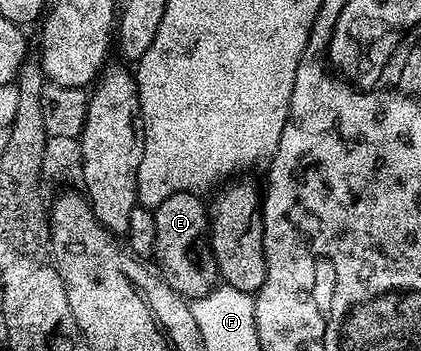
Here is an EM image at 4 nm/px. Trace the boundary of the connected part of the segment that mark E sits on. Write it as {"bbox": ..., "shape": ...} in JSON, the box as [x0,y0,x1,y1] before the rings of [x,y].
{"bbox":[152,192,219,302],"shape":[[[180,192],[171,194],[171,198],[163,198],[160,206],[153,209],[155,250],[152,259],[157,260],[156,271],[172,292],[190,302],[203,298],[219,283],[217,263],[209,243],[211,216],[201,199],[198,193]]]}

